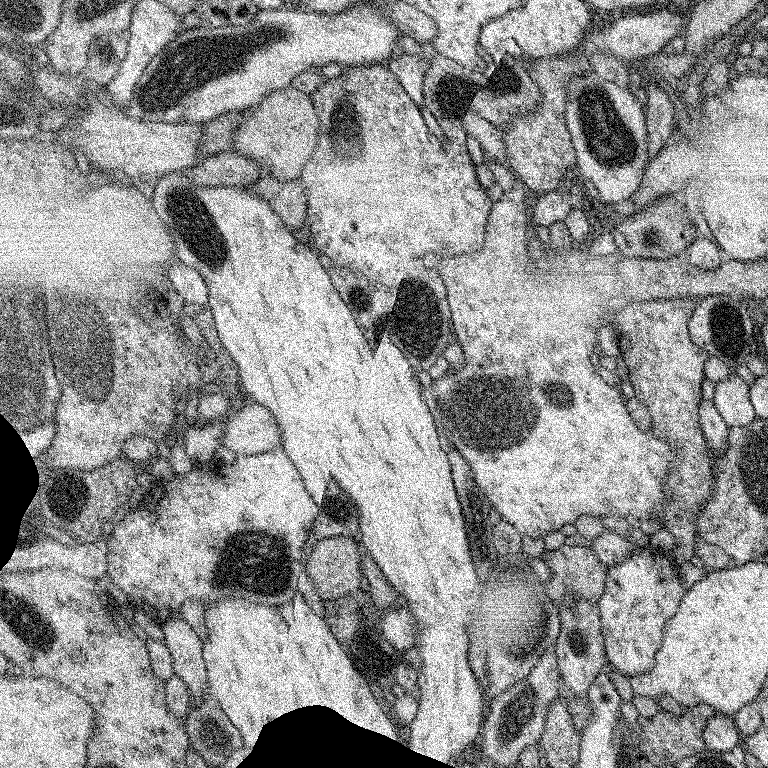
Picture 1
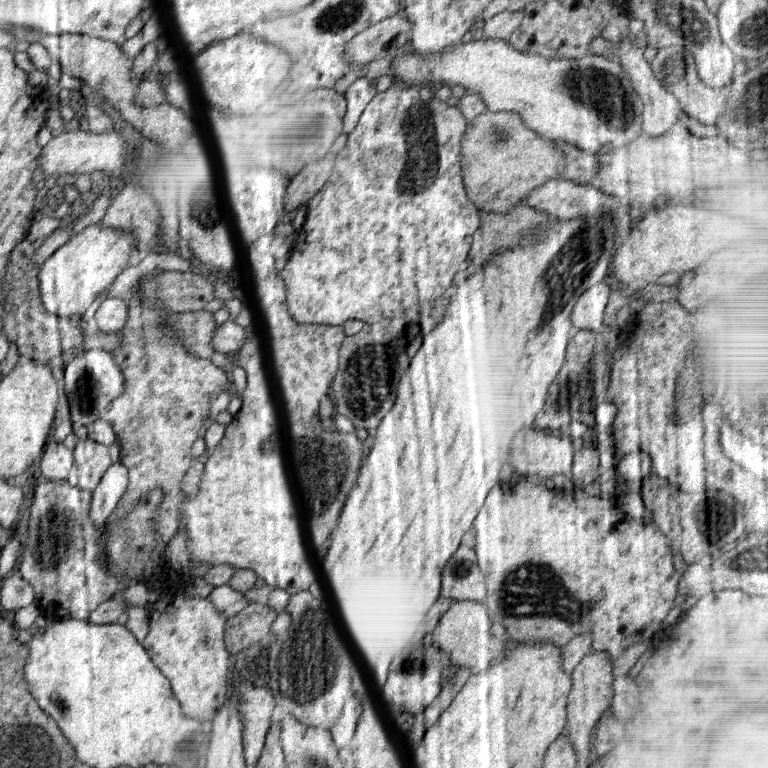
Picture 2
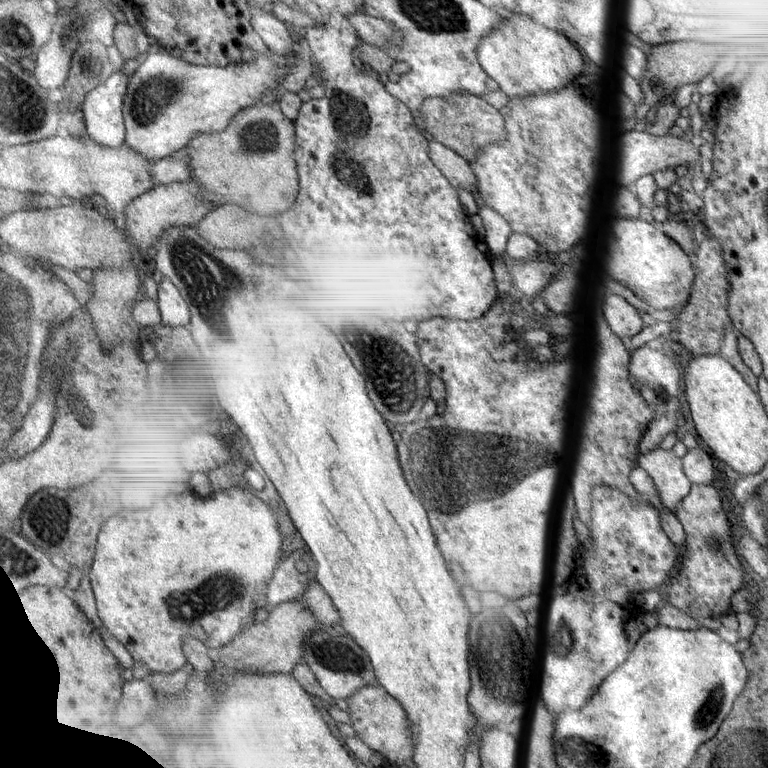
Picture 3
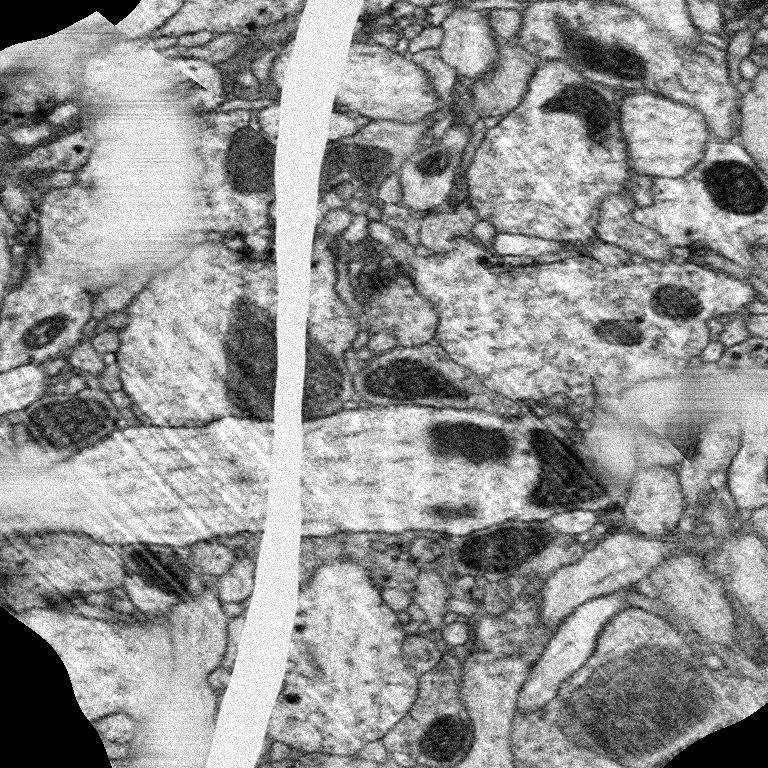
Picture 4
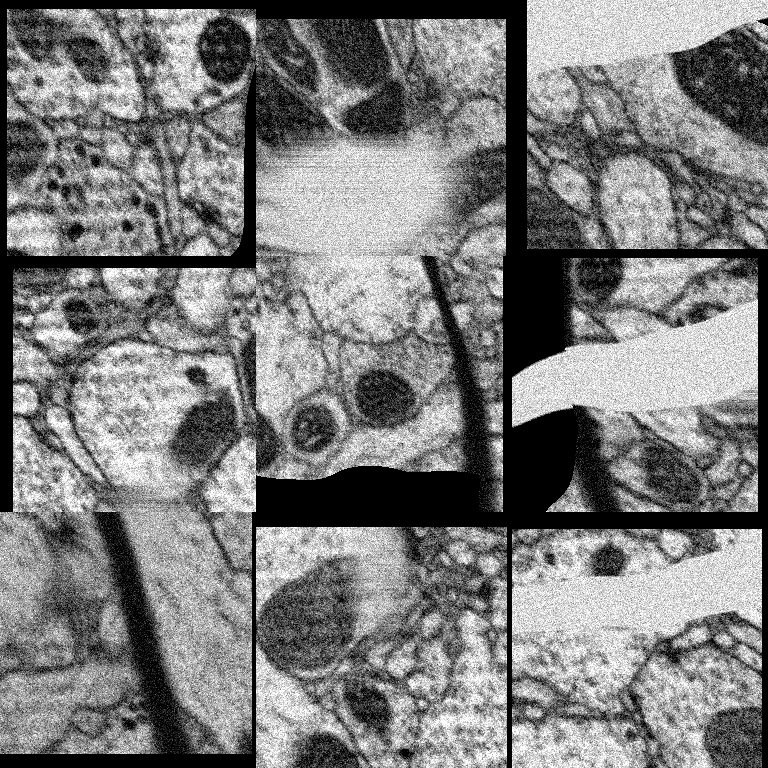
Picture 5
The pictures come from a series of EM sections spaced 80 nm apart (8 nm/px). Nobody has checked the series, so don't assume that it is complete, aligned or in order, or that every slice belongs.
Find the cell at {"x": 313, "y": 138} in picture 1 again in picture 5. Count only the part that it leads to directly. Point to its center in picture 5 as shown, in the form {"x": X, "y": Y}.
{"x": 496, "y": 169}

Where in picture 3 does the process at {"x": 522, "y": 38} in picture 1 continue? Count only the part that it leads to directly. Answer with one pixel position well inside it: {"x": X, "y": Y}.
{"x": 528, "y": 60}

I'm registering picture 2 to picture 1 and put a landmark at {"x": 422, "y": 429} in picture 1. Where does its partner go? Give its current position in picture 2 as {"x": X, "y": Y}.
{"x": 365, "y": 490}

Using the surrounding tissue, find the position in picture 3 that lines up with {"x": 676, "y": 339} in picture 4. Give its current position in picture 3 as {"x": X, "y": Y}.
{"x": 318, "y": 133}

